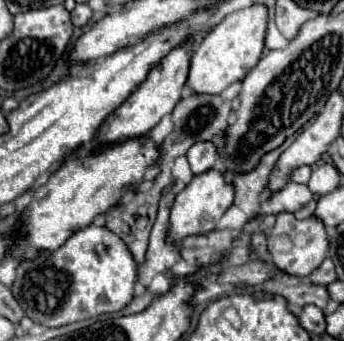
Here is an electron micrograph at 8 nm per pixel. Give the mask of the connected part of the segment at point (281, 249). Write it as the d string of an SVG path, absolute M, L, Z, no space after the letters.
M280 212L268 236L268 250L276 268L288 270L288 274L292 276L310 276L328 254L328 234L322 220L318 218L296 220L292 212Z

